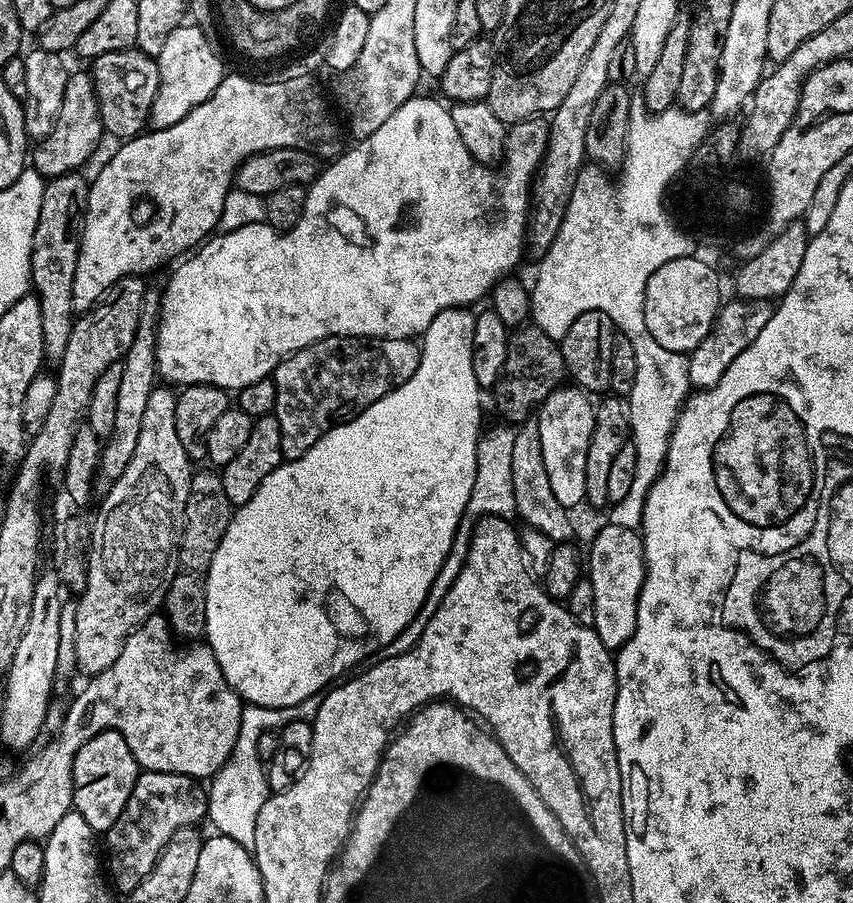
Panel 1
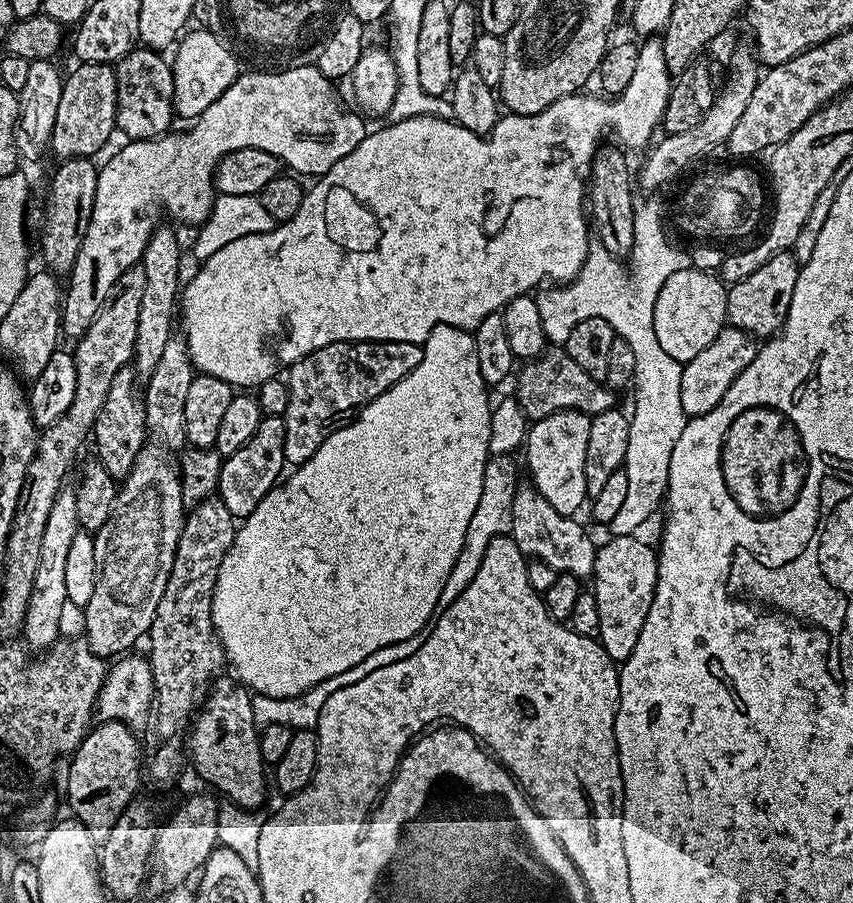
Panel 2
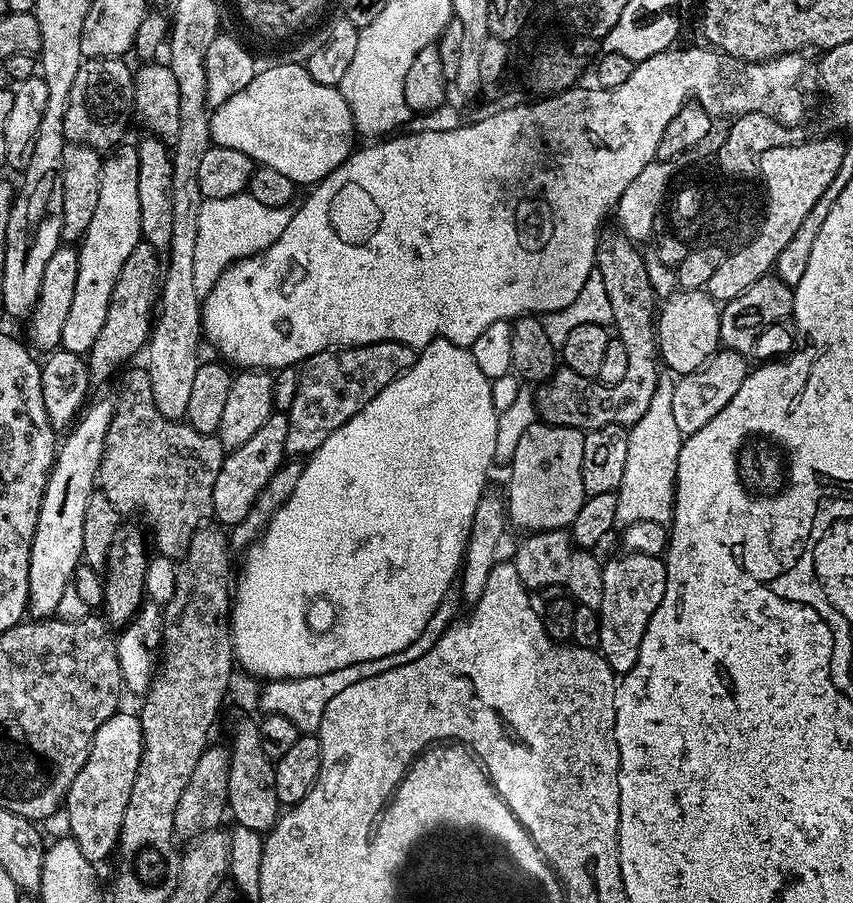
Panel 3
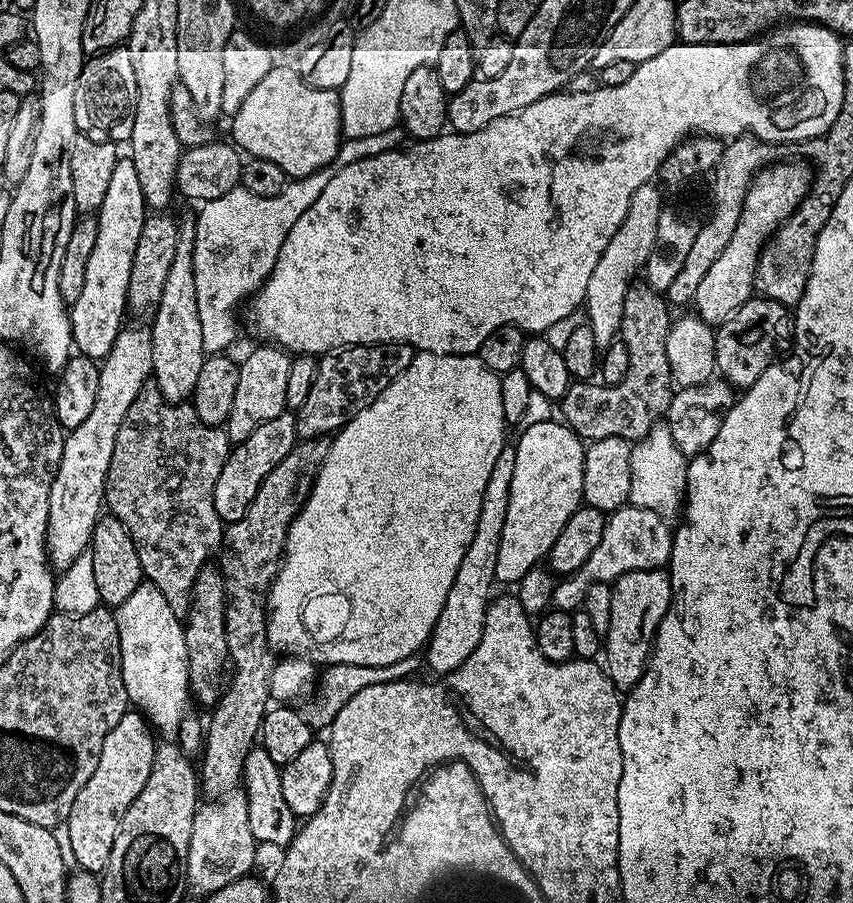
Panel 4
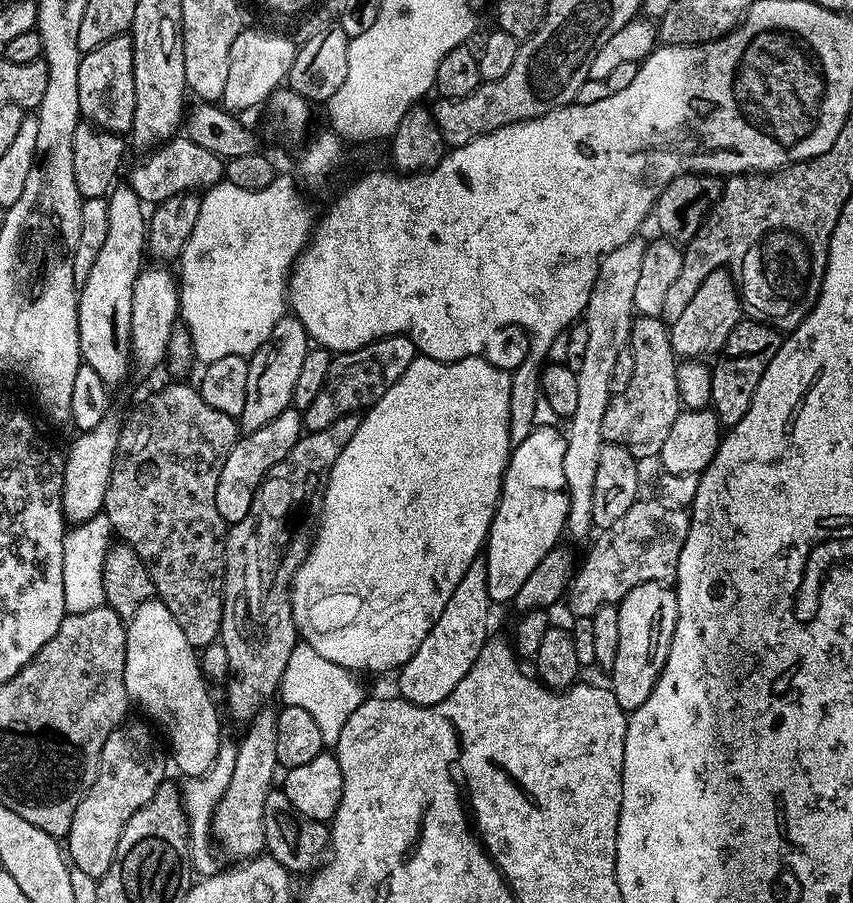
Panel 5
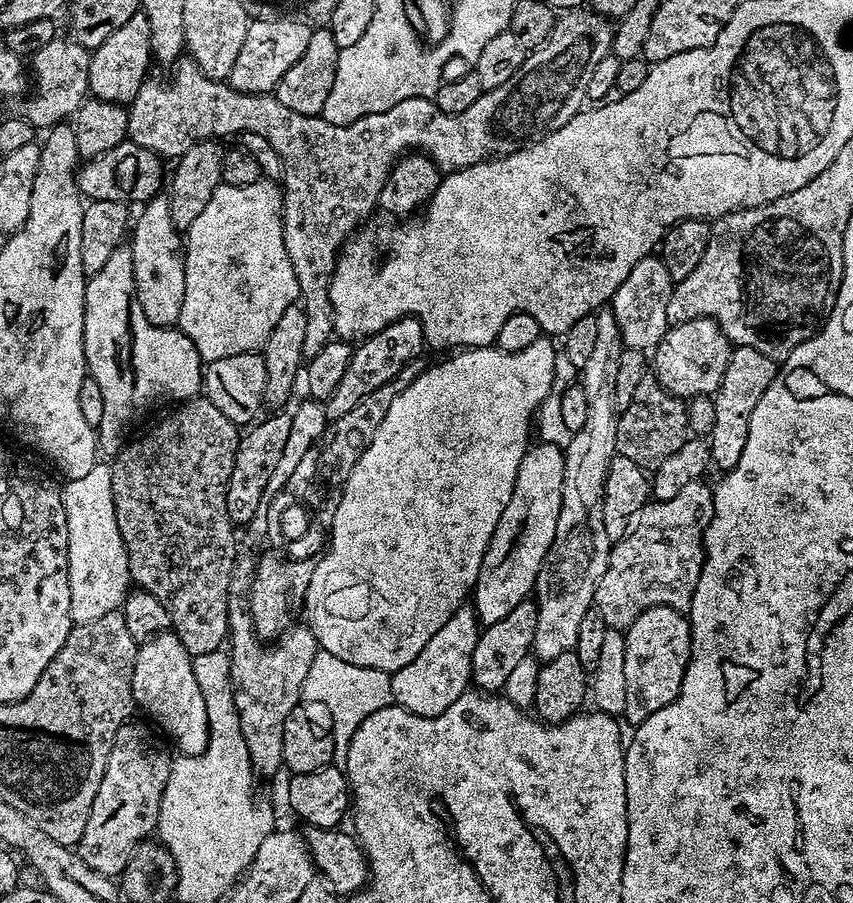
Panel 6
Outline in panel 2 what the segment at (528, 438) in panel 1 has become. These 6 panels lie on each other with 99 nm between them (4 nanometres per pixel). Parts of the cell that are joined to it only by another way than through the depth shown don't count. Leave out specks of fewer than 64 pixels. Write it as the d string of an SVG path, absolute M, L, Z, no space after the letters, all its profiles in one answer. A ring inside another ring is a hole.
M531 486L517 487L512 509L514 510L514 522L510 538L516 543L518 550L522 550L526 558L544 562L558 574L572 575L579 580L591 577L598 544L597 541L594 542L588 537L588 532L579 524L579 519L563 516L561 512L554 510L554 506L550 506L550 502L546 502L546 498L542 498L542 494L538 494Z

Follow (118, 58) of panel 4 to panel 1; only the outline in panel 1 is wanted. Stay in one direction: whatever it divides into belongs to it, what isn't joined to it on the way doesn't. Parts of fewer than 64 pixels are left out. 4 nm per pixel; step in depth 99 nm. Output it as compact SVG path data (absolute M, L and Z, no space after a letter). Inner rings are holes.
M73 71L66 82L66 94L62 97L62 110L58 110L54 130L50 130L50 134L46 134L46 138L31 149L31 167L44 178L61 176L67 172L83 169L83 164L95 154L96 147L100 144L100 136L104 135L92 77L87 71Z

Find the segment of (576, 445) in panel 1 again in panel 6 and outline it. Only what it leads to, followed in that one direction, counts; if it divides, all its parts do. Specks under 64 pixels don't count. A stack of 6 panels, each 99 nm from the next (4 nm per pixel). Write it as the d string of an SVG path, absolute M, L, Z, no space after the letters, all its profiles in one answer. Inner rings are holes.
M545 442L533 443L524 453L518 466L518 478L514 478L514 494L510 494L510 502L506 502L506 510L502 510L502 518L498 518L498 526L494 530L494 538L490 538L490 546L486 546L486 554L482 558L482 570L478 570L476 586L470 593L470 604L475 609L481 625L487 626L506 618L518 602L529 599L533 595L538 578L538 570L550 550L558 530L558 510L562 510L562 486L564 485L564 448Z

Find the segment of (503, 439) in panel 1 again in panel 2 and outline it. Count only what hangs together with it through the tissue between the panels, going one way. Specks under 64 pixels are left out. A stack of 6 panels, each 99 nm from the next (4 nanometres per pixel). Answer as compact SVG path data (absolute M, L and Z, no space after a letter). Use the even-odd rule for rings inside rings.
M489 455L486 470L482 474L482 498L478 498L478 510L474 510L474 518L470 518L470 526L466 526L466 542L462 542L462 550L458 550L458 559L450 569L450 578L446 578L446 586L440 595L441 605L448 605L474 582L474 574L478 574L478 566L482 566L482 557L486 554L486 546L496 536L507 537L512 531L514 522L514 494L518 487L516 481L516 464L511 455Z

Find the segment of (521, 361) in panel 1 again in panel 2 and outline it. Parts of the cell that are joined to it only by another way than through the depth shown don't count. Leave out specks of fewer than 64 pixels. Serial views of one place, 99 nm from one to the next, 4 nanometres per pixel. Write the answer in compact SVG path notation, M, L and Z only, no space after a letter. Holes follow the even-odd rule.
M549 347L535 360L529 360L515 377L516 391L514 397L529 421L535 422L562 410L578 410L587 412L593 417L617 407L617 393L603 383L592 380L574 361L569 360L563 347Z

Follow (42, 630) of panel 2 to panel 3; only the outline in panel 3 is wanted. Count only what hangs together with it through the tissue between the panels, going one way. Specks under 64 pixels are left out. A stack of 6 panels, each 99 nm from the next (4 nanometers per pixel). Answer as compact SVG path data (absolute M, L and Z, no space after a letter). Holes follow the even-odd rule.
M96 400L83 409L82 415L72 425L70 431L63 437L56 453L56 460L52 463L52 471L48 474L48 484L44 487L44 497L38 510L38 522L34 530L34 538L30 546L30 570L28 571L28 611L32 620L50 620L56 616L58 601L67 588L73 587L72 575L76 567L81 567L82 554L82 526L86 519L86 504L90 502L92 493L98 484L100 463L106 442L106 430L110 430L110 422L114 411L113 401Z

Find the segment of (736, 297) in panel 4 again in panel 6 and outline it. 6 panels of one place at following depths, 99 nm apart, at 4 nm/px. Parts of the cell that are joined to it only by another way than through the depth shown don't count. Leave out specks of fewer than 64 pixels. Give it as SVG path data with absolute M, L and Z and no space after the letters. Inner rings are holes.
M699 316L690 322L671 325L655 347L656 357L651 357L650 364L656 381L670 394L681 398L712 396L722 382L722 374L726 374L726 362L730 362L733 347L716 320Z

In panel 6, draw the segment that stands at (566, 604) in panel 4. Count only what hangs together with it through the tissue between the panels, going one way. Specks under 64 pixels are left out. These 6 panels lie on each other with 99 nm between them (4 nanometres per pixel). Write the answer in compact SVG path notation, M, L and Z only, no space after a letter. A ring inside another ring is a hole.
M703 479L695 480L690 482L690 486L682 486L682 490L674 498L653 499L645 504L635 527L621 540L613 543L605 573L592 598L594 610L609 628L627 630L642 610L659 604L687 613L704 565L704 527L712 517L712 488L704 483Z

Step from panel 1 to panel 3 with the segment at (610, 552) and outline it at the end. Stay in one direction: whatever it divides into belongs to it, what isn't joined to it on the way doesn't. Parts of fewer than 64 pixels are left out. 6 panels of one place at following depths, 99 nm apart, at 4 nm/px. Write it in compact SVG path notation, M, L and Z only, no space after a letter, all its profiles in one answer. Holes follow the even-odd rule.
M621 551L621 556L613 560L604 560L602 572L603 597L598 609L600 613L601 656L613 672L629 672L638 662L638 650L642 646L642 634L654 618L654 610L666 594L666 563L660 556L651 556L641 552Z

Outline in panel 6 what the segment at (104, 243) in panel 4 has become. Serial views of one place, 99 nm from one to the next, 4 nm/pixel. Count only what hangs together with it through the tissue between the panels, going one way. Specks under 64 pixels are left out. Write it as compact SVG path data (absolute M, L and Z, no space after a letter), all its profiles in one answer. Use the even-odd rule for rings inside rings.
M122 246L110 254L102 270L91 273L84 286L84 353L88 363L88 376L98 382L102 390L102 422L98 425L98 448L108 458L115 457L124 447L129 435L128 427L132 419L147 406L151 400L169 392L183 402L195 397L202 388L202 361L191 337L181 335L180 344L168 341L167 331L153 326L144 317L140 300L136 296L136 278L134 276L134 258L131 247Z

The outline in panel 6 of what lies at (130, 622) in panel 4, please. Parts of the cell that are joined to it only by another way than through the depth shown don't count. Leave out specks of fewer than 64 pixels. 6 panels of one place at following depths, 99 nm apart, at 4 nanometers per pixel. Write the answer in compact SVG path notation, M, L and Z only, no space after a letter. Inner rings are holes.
M162 632L139 645L131 678L133 701L154 717L155 722L173 739L176 752L183 756L204 753L209 740L206 702L194 677L192 662L193 657L176 634Z

